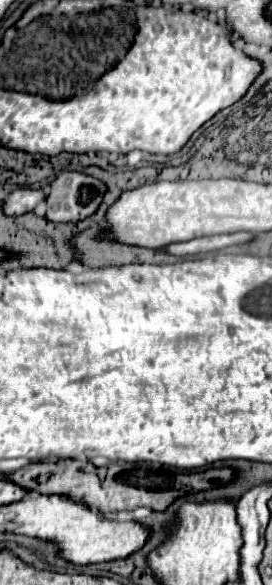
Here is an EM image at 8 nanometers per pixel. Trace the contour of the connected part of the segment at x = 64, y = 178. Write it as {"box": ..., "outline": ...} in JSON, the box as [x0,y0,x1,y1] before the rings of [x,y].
{"box":[48,171,108,221],"outline":[[[64,171],[52,181],[48,193],[48,211],[50,221],[82,221],[98,211],[108,187],[104,181],[78,173]]]}

